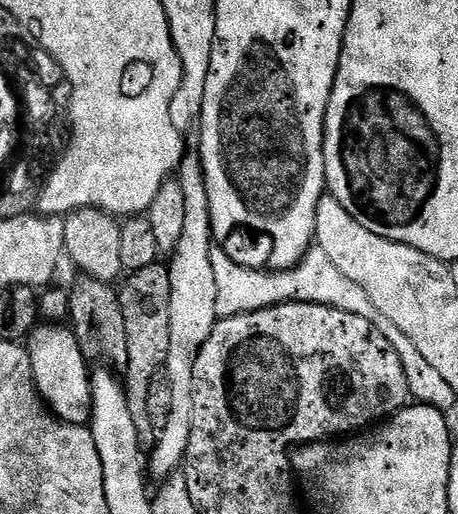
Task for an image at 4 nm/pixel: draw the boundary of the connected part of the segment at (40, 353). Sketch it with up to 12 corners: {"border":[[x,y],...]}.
{"border":[[74,329],[25,338],[33,379],[65,423],[91,420],[89,362]]}

